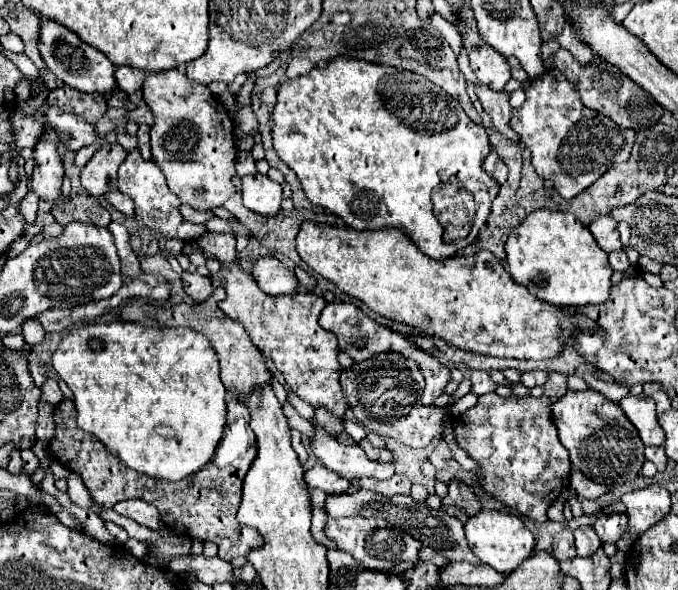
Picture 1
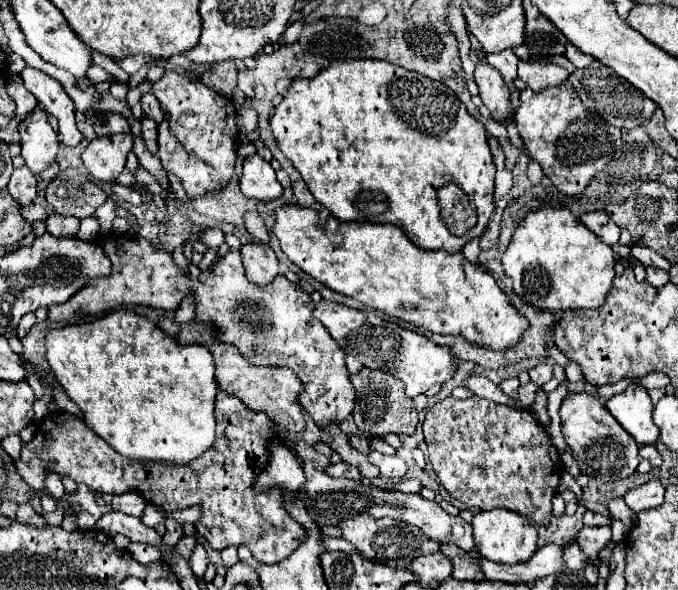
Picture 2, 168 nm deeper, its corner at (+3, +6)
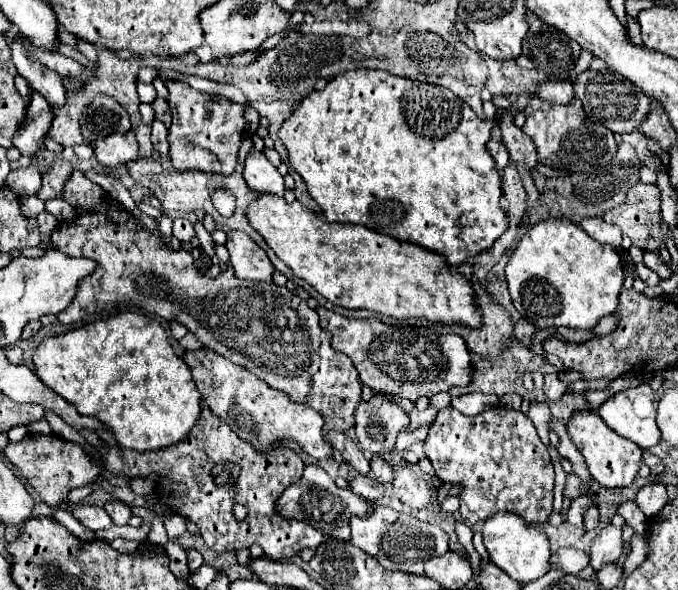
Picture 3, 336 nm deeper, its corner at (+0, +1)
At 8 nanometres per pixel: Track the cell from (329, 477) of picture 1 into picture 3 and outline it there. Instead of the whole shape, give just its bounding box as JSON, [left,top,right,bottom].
[349,475,383,501]

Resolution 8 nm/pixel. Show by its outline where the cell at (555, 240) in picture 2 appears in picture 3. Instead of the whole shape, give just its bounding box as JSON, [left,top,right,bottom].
[507,217,623,329]

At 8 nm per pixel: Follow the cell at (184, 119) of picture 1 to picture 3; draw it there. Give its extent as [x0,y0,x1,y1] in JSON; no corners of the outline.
[165,81,245,175]

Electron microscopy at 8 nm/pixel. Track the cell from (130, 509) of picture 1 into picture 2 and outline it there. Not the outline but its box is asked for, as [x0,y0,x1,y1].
[112,492,146,516]

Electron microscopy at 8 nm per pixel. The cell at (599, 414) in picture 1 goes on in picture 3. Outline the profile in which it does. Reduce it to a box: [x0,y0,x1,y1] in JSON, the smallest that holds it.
[567,409,643,487]

